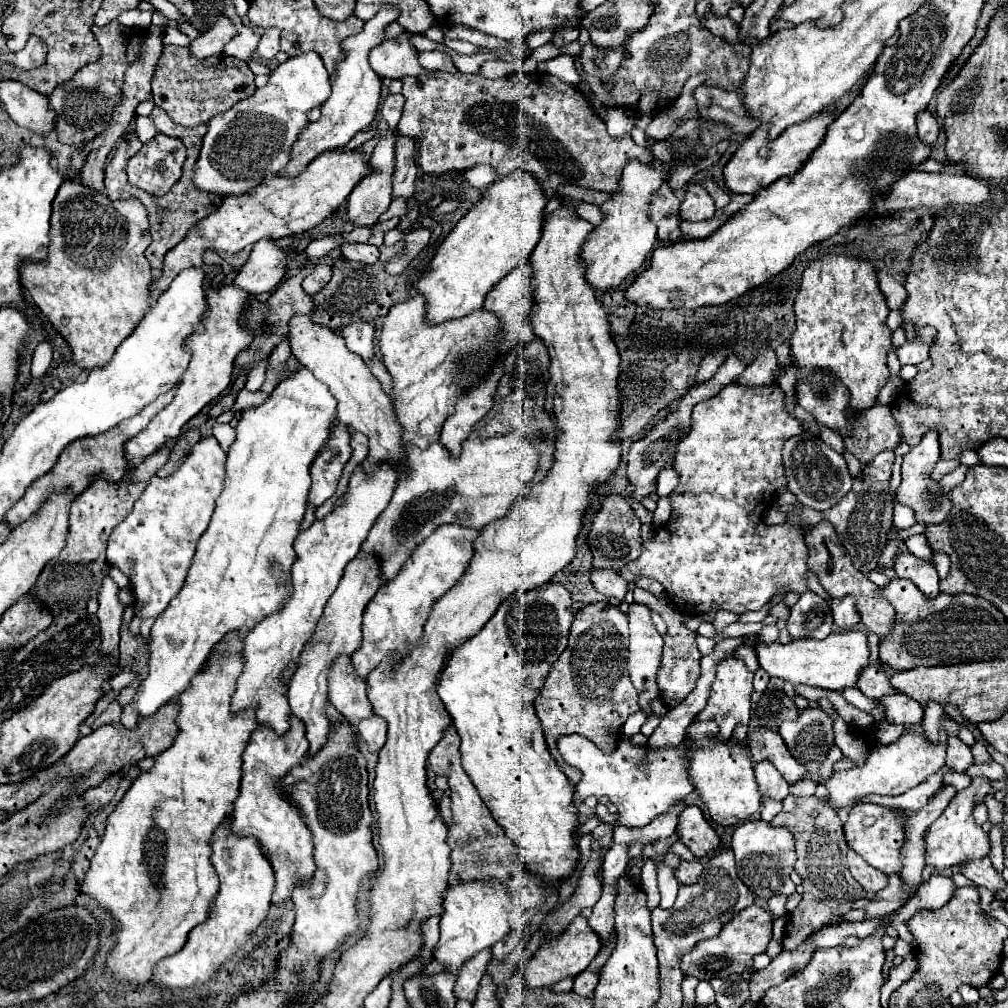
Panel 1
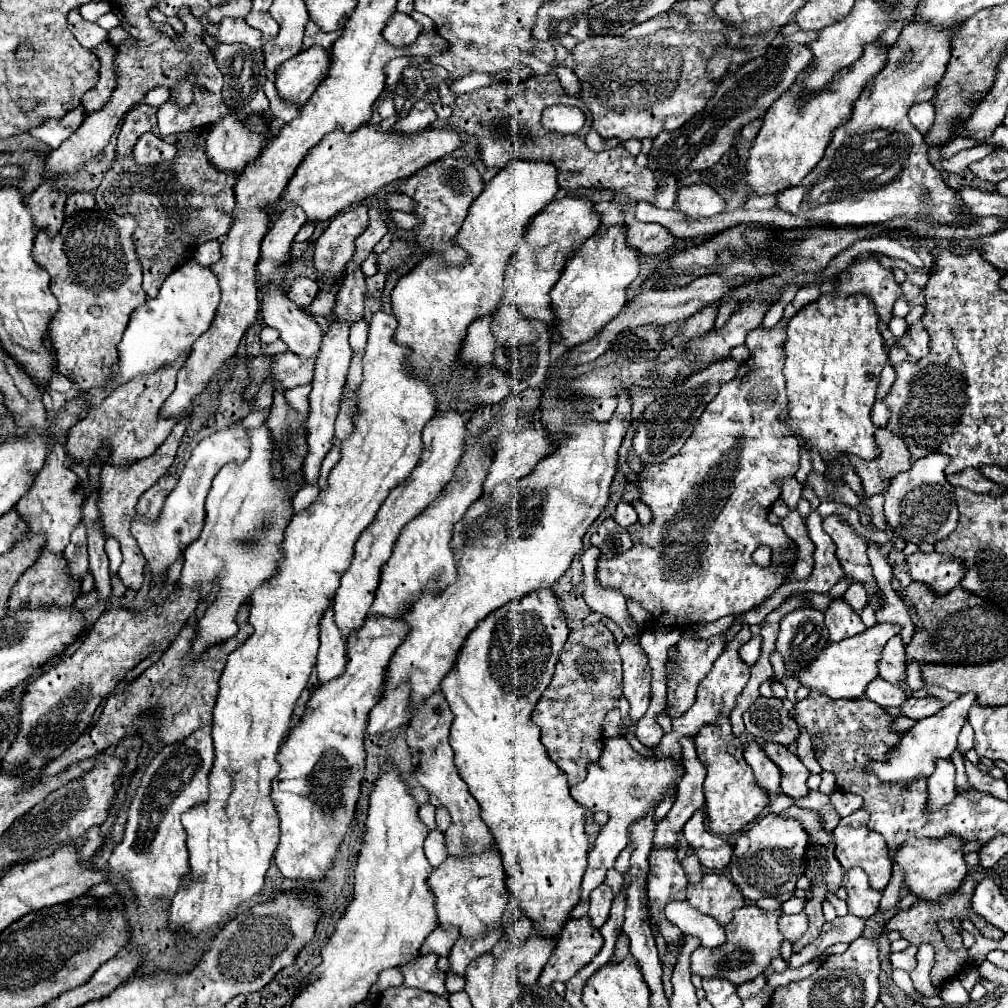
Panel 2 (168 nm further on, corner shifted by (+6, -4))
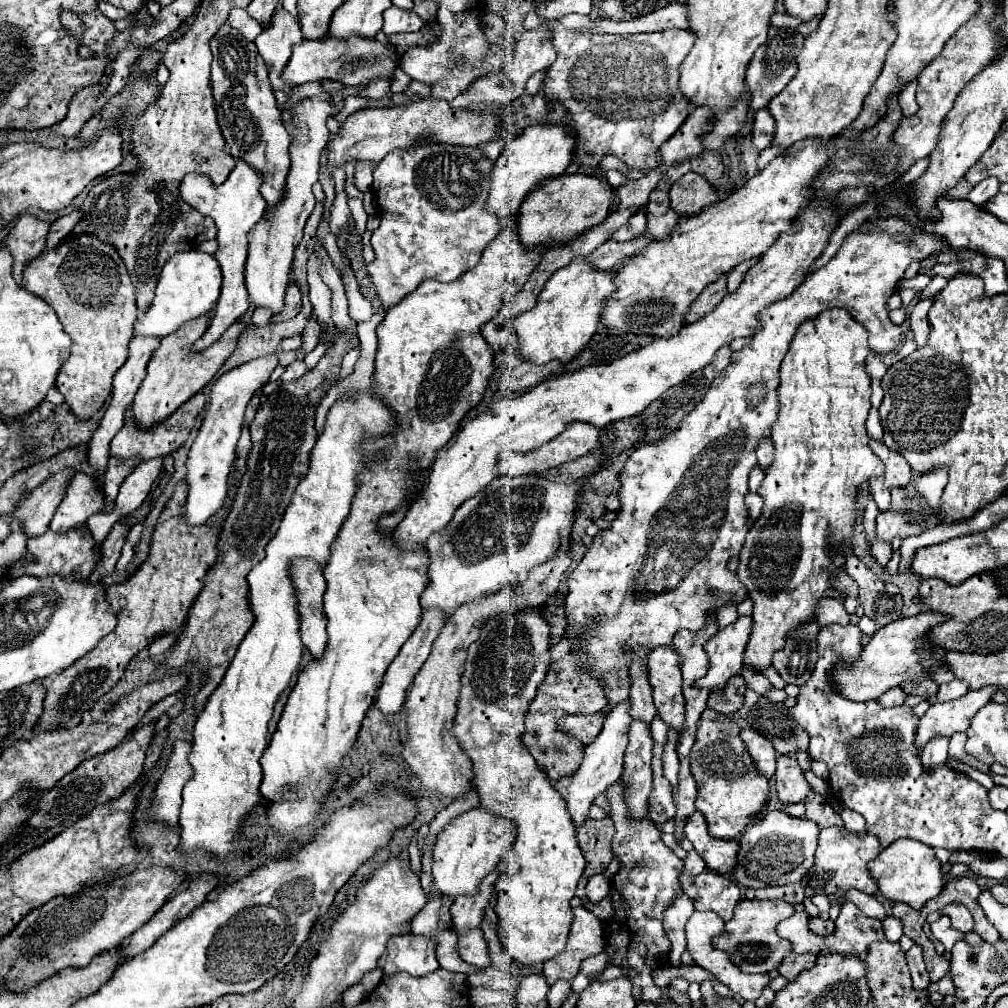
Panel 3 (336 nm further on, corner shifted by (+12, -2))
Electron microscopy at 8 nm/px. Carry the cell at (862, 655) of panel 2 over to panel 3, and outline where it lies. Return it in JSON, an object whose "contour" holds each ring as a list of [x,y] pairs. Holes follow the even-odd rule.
{"contour":[[[918,613],[916,617],[896,619],[884,627],[880,627],[870,637],[870,641],[862,647],[860,661],[838,661],[832,667],[832,673],[830,673],[832,687],[842,697],[848,697],[852,701],[872,701],[872,699],[880,697],[886,689],[896,687],[906,679],[926,679],[928,669],[920,663],[920,659],[916,655],[916,647],[922,645],[924,649],[932,649],[926,643],[926,633],[930,631],[930,627],[934,627],[942,619],[946,619],[946,617],[936,615],[936,613]]]}

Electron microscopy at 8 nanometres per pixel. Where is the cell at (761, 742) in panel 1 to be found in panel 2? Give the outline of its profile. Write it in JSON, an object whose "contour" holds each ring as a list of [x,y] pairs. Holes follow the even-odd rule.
{"contour":[[[776,743],[764,745],[764,751],[782,771],[782,793],[792,799],[802,799],[804,795],[808,795],[806,779],[810,771],[802,765],[802,761],[788,747]]]}

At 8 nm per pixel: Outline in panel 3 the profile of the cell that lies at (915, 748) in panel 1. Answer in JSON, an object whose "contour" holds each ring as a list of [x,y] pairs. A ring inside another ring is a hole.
{"contour":[[[982,687],[978,691],[968,691],[960,699],[930,705],[918,723],[916,749],[924,749],[924,745],[936,737],[952,737],[958,731],[966,731],[974,713],[990,701],[990,693],[994,693],[994,687]]]}

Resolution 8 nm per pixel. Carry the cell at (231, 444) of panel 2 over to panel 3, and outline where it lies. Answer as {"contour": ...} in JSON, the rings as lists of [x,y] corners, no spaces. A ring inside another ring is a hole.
{"contour":[[[276,355],[260,357],[224,373],[214,381],[212,393],[210,393],[210,405],[204,413],[200,433],[190,447],[188,461],[186,461],[188,495],[186,495],[184,509],[186,509],[186,521],[190,527],[204,525],[224,505],[226,489],[228,489],[226,477],[236,459],[236,443],[240,439],[242,425],[244,425],[244,409],[254,397],[256,389],[268,383],[268,377],[276,365],[278,365]]]}

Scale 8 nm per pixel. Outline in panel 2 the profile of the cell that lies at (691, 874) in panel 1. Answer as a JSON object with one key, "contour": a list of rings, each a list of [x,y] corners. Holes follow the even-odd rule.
{"contour":[[[690,853],[688,857],[684,857],[682,865],[684,865],[684,871],[686,871],[690,883],[698,883],[702,879],[702,875],[706,873],[706,869],[700,865],[700,861],[698,861],[698,857],[694,853]]]}

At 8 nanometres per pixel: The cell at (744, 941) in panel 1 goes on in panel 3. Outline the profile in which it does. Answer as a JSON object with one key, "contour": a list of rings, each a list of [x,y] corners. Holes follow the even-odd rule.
{"contour":[[[744,899],[736,905],[734,917],[730,921],[726,921],[726,931],[712,939],[712,947],[726,951],[730,961],[736,967],[740,967],[744,973],[772,971],[792,951],[790,943],[776,935],[776,925],[780,921],[788,919],[792,913],[794,913],[792,905],[782,901],[782,899],[774,899],[774,901],[758,901],[758,899],[748,901],[748,899]]]}

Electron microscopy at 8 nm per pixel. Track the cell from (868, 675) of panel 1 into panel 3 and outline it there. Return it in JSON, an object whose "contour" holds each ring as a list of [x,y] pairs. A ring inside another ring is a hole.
{"contour":[[[892,687],[892,689],[888,689],[886,693],[882,693],[876,701],[878,701],[882,707],[898,707],[898,705],[904,703],[904,699],[906,699],[906,693],[904,693],[900,687]]]}

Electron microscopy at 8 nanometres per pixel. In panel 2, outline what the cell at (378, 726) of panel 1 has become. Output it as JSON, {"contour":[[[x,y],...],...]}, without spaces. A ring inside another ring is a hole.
{"contour":[[[404,683],[404,687],[396,687],[396,691],[388,691],[388,695],[384,695],[384,699],[380,699],[380,703],[370,711],[366,733],[374,735],[378,731],[390,731],[406,725],[408,699],[408,683]]]}

